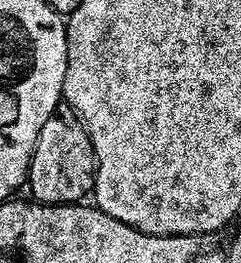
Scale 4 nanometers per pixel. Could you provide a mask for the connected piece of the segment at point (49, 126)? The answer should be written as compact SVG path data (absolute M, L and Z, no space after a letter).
M70 108L54 110L37 136L29 171L30 197L44 204L79 204L95 189L95 153L83 123Z

